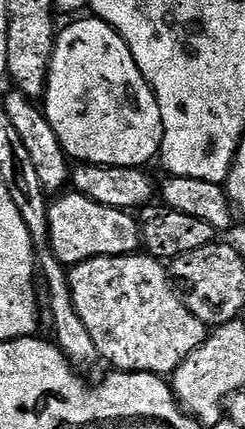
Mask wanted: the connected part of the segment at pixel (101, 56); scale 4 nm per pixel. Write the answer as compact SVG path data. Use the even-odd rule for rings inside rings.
M97 16L82 18L57 35L54 55L46 76L44 115L63 150L71 159L93 162L99 166L145 167L162 144L162 117L158 99L146 77L140 72L128 44L112 27Z

